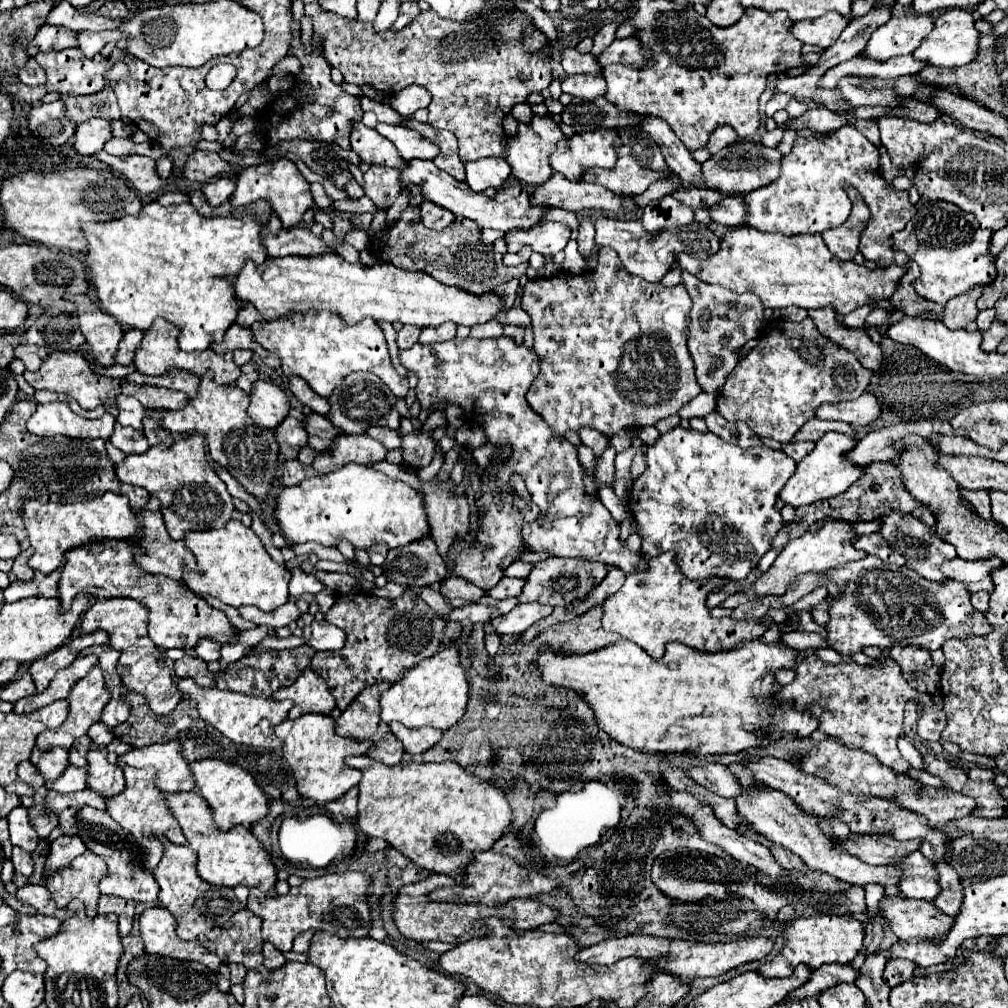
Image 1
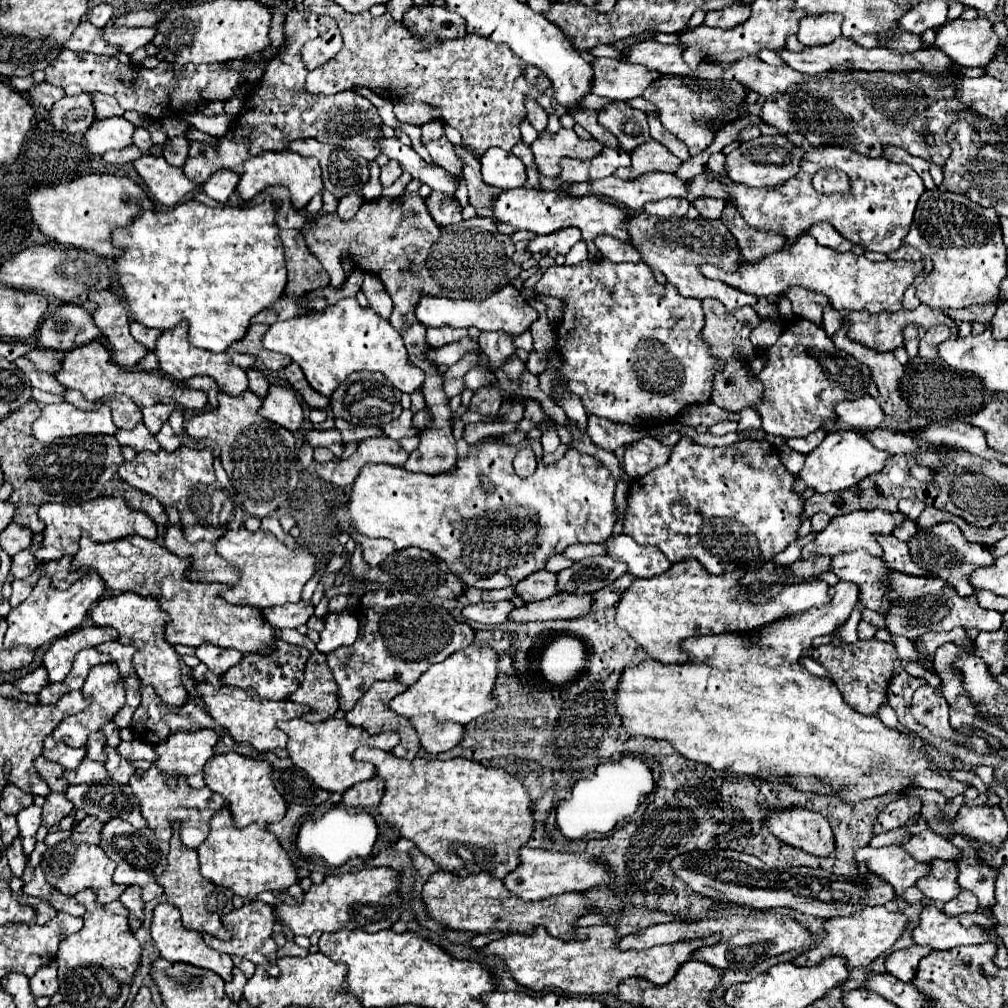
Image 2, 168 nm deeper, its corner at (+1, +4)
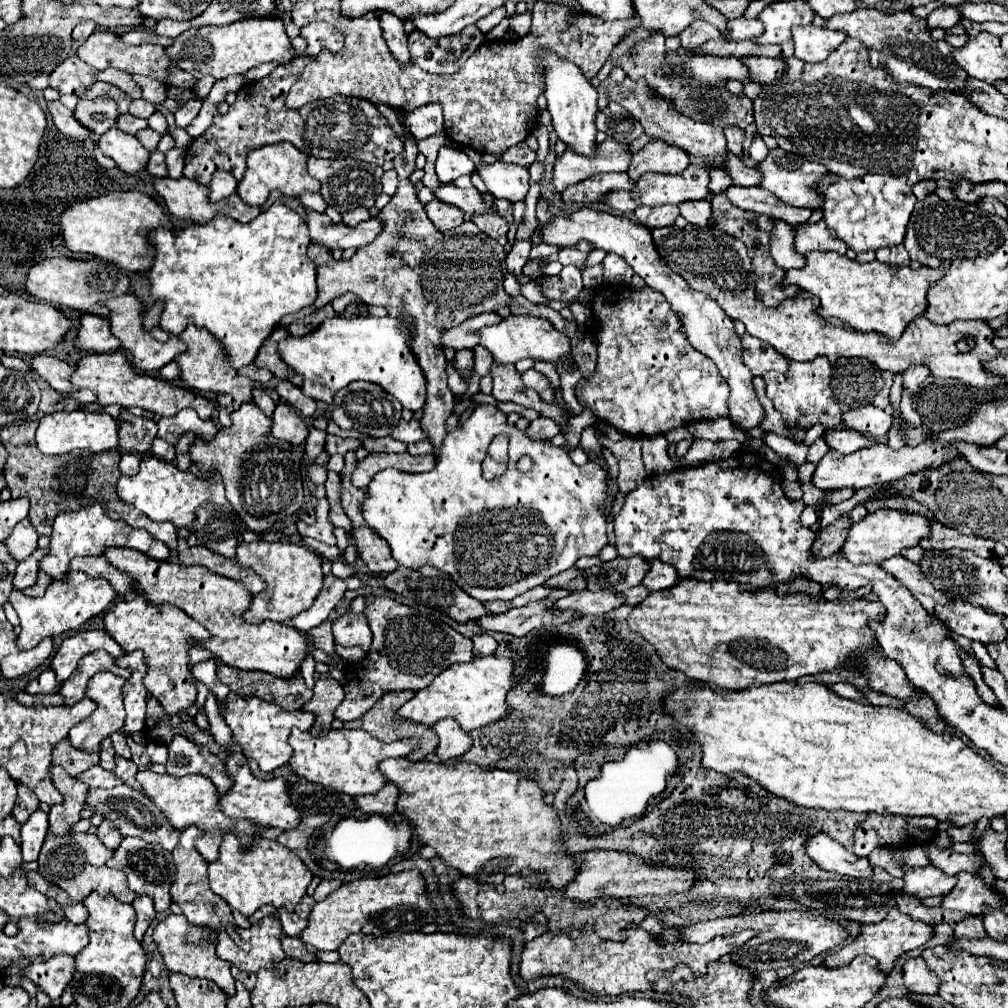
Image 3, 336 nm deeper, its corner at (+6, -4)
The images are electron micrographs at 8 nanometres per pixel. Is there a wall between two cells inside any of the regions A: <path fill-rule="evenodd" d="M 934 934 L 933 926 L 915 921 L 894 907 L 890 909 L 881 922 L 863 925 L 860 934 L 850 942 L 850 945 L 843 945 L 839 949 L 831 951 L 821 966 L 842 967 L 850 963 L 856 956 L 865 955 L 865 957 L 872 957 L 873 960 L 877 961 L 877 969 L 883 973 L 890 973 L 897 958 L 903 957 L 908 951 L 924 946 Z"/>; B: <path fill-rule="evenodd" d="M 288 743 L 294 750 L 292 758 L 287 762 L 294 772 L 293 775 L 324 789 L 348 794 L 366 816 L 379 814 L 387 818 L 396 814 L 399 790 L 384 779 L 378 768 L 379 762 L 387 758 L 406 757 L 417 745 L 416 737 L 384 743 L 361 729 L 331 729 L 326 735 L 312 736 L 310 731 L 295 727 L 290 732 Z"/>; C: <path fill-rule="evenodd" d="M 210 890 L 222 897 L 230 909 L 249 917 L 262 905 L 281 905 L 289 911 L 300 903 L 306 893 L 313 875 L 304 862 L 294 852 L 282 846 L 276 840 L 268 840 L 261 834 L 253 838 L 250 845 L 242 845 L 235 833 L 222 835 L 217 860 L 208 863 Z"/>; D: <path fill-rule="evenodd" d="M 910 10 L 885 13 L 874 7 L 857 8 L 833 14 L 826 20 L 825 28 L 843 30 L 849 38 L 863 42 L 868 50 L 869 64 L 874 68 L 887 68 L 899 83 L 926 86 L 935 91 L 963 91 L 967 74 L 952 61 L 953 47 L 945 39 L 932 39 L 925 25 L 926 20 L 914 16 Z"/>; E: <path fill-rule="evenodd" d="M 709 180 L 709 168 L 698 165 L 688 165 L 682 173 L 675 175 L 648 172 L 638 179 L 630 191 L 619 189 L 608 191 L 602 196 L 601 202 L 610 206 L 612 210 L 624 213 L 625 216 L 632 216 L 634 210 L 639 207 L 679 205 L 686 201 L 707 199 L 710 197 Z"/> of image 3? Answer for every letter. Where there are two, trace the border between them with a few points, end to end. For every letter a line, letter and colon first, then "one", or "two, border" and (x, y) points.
A: one
B: two, border (387, 782), (380, 789), (372, 793), (358, 794), (353, 797)
C: one
D: one
E: one

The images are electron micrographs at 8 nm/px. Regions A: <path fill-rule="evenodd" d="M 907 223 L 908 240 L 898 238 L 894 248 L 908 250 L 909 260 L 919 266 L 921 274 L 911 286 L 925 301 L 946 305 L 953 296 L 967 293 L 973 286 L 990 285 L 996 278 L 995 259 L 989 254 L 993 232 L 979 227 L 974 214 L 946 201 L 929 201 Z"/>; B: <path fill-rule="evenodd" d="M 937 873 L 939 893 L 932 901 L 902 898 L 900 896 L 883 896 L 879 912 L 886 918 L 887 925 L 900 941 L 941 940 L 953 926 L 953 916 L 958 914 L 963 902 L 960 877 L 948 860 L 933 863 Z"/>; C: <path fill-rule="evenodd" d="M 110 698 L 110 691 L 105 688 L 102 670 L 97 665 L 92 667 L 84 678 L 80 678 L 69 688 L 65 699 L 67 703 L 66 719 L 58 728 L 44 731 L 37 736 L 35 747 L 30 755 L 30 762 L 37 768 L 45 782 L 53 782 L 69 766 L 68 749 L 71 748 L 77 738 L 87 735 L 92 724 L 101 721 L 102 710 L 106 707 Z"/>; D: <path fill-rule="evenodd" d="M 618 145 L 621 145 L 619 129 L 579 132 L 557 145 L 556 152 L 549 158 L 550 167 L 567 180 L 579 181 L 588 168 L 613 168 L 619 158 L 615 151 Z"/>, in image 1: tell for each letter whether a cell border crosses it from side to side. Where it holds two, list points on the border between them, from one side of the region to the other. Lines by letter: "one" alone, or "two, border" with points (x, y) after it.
A: one
B: two, border (932, 901), (934, 906), (952, 917)
C: two, border (35, 747), (48, 750), (58, 746), (67, 750)
D: one

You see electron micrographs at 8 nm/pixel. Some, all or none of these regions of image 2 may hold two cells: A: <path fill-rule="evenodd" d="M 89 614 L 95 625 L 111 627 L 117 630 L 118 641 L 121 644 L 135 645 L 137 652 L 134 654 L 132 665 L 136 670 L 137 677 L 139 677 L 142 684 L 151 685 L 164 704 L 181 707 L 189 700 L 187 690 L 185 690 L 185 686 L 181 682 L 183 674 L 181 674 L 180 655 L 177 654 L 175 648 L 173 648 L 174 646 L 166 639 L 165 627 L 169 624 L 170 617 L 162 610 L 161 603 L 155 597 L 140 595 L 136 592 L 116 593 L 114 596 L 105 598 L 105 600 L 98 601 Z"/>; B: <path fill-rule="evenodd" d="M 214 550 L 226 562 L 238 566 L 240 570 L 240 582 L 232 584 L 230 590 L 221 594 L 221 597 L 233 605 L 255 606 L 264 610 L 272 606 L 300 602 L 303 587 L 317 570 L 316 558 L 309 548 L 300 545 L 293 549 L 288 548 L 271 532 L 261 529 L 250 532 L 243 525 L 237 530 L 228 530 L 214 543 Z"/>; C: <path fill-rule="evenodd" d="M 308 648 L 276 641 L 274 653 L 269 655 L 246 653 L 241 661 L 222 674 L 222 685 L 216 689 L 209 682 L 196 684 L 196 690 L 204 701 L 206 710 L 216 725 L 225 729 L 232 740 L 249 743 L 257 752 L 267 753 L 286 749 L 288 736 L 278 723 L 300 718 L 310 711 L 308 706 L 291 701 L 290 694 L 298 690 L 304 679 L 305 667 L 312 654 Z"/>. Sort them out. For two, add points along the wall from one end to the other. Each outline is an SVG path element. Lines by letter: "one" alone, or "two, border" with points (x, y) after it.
A: one
B: one
C: two, border (222, 685), (226, 684), (243, 689), (252, 689), (260, 697), (268, 699), (289, 699)

